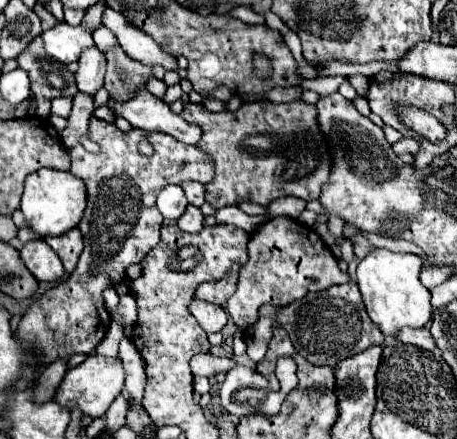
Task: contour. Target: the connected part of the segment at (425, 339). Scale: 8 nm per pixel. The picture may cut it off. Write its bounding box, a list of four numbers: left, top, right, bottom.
[396,328,436,350]

